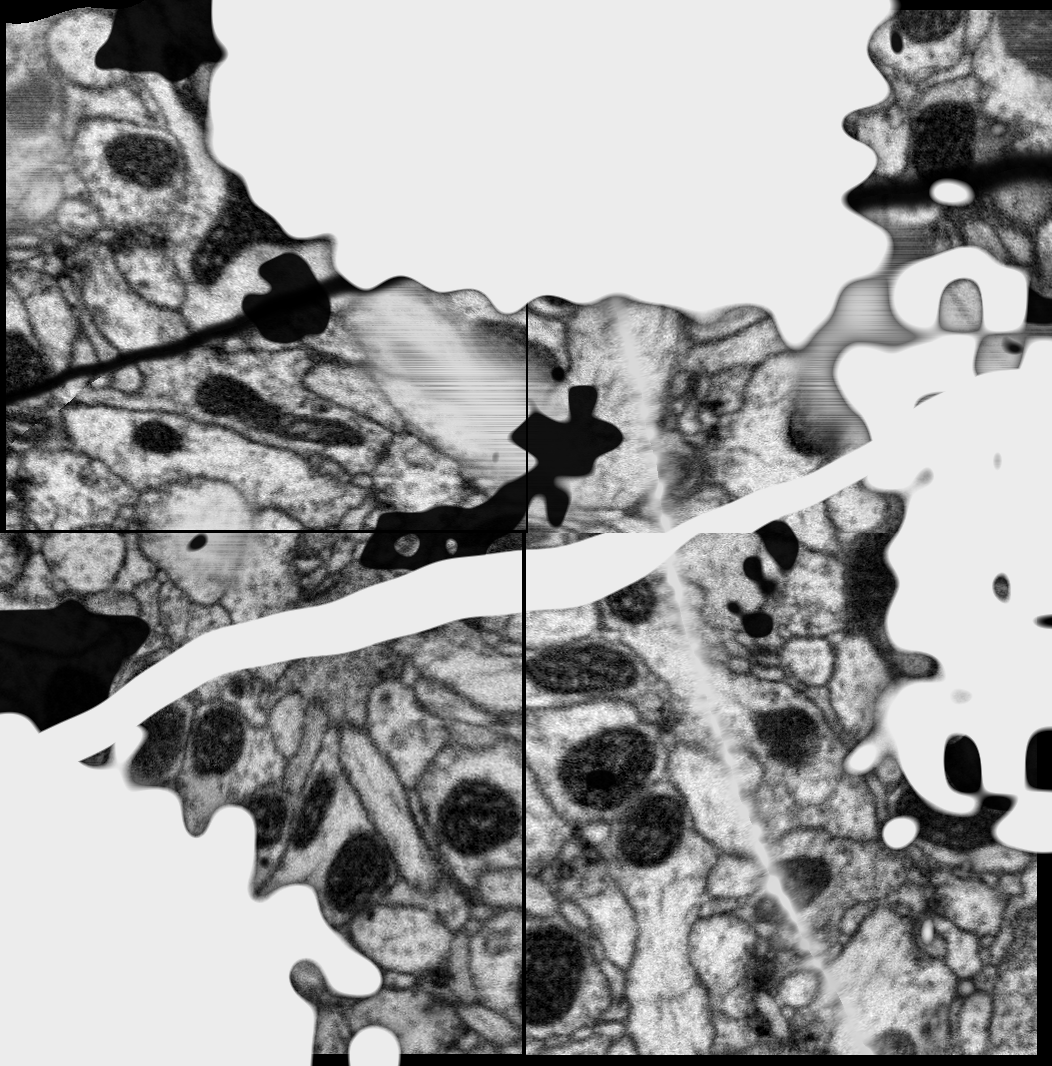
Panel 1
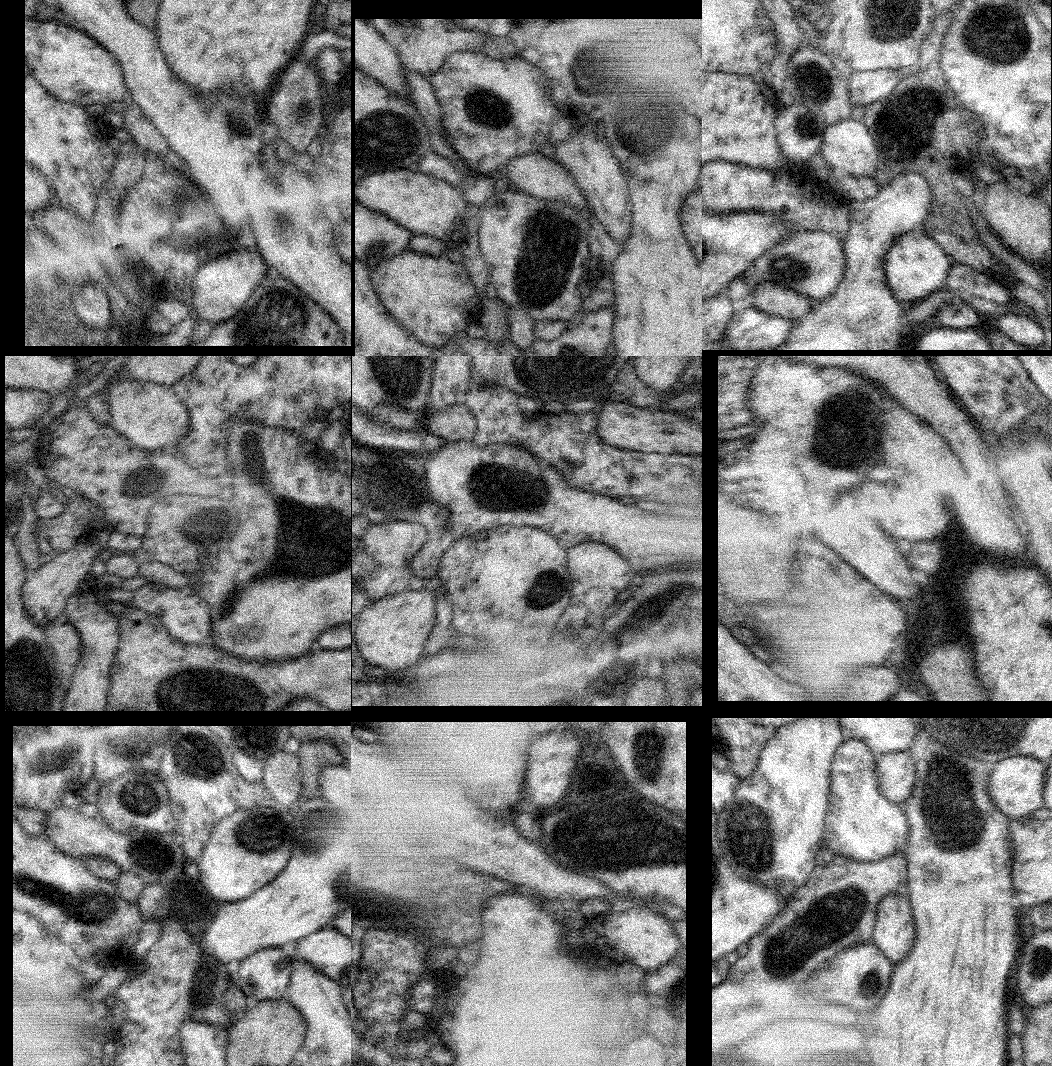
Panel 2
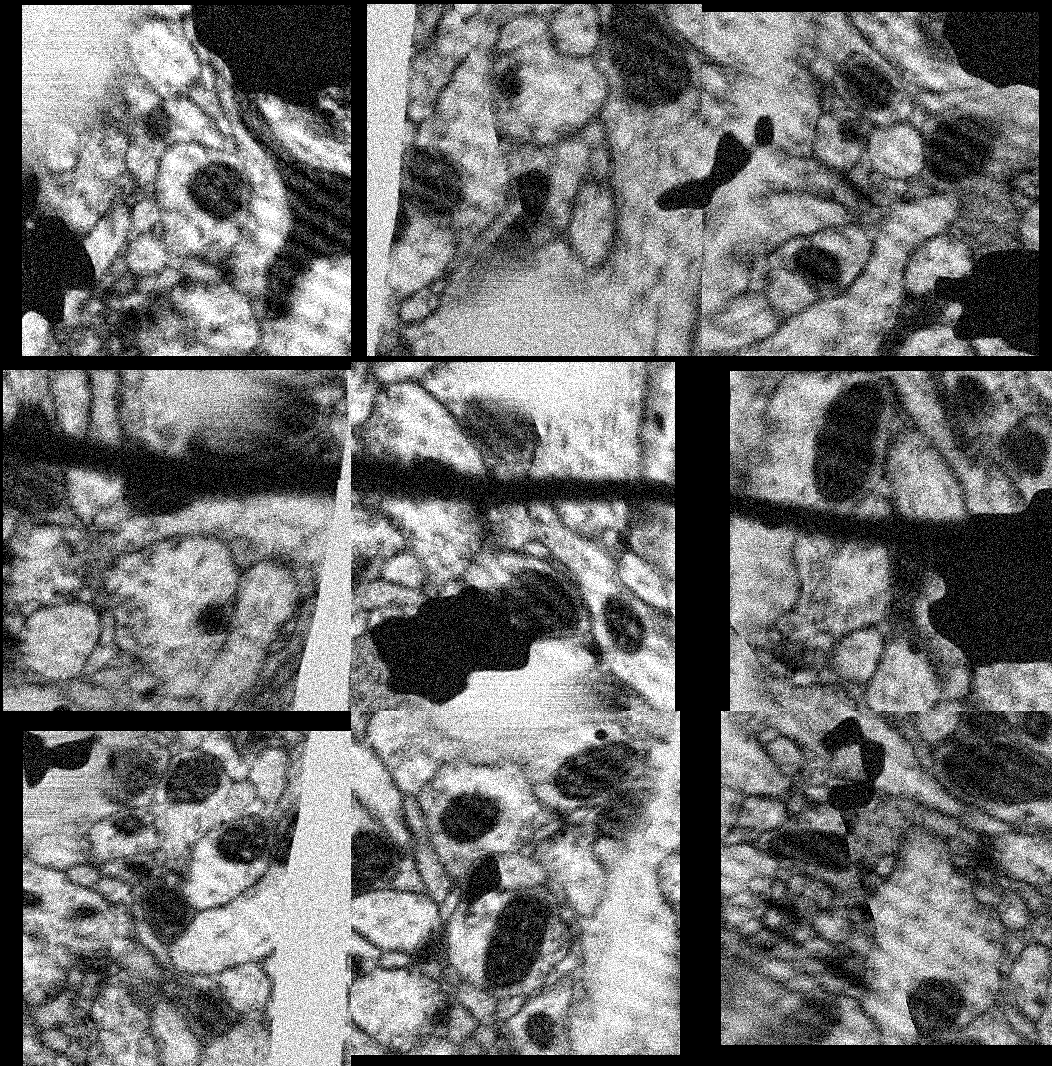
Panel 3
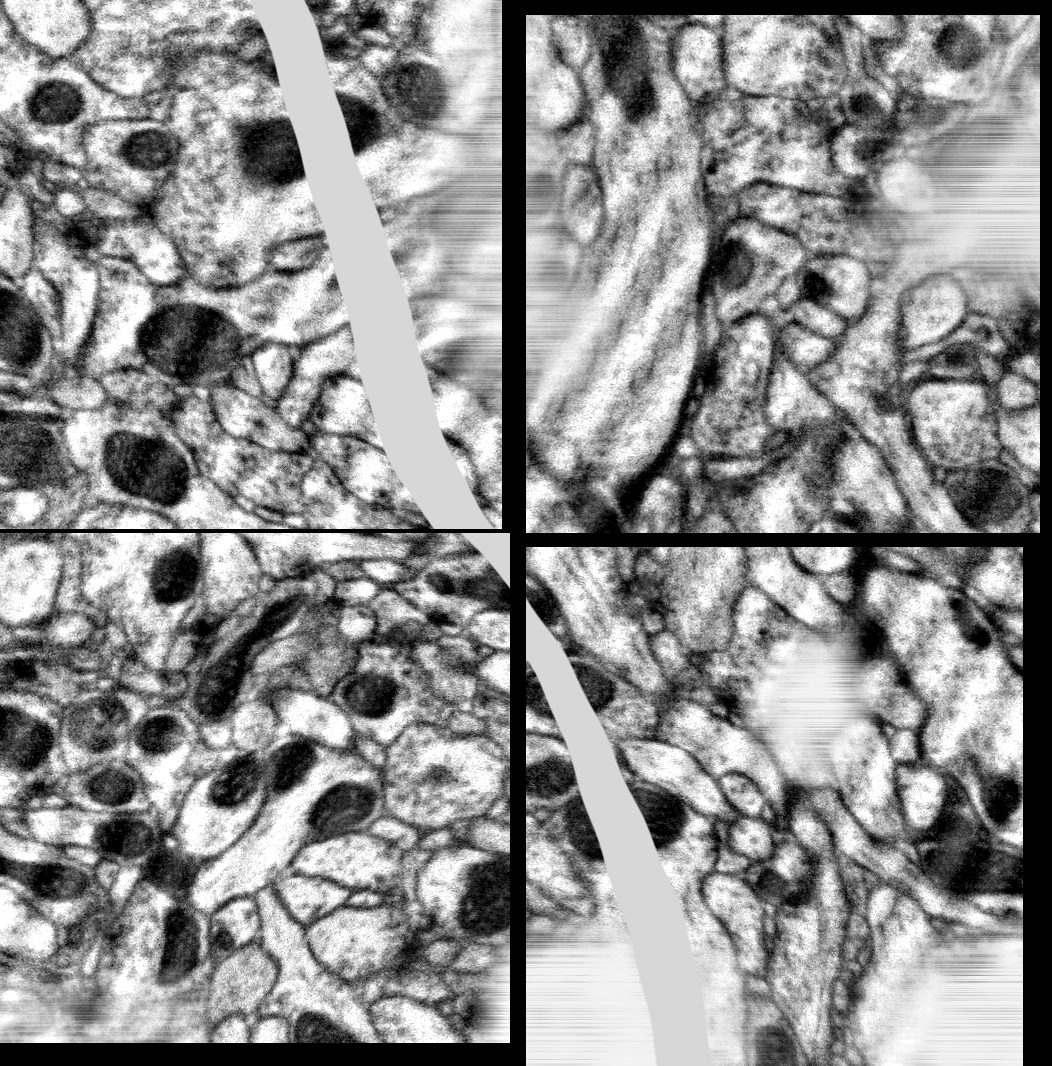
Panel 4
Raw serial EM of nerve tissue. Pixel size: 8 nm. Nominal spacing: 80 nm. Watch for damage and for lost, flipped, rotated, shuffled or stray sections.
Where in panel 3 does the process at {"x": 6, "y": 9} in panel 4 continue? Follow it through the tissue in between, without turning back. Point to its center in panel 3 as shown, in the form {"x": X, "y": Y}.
{"x": 162, "y": 53}

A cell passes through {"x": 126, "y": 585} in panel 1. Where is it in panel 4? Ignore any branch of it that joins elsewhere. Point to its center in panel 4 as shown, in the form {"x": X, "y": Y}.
{"x": 68, "y": 600}

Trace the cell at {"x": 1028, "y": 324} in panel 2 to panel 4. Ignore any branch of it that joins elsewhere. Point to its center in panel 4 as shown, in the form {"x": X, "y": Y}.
{"x": 1014, "y": 392}

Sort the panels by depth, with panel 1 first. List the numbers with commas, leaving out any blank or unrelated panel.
1, 3, 2, 4

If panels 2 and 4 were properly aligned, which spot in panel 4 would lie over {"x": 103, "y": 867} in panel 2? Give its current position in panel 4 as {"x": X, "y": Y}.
{"x": 77, "y": 850}

